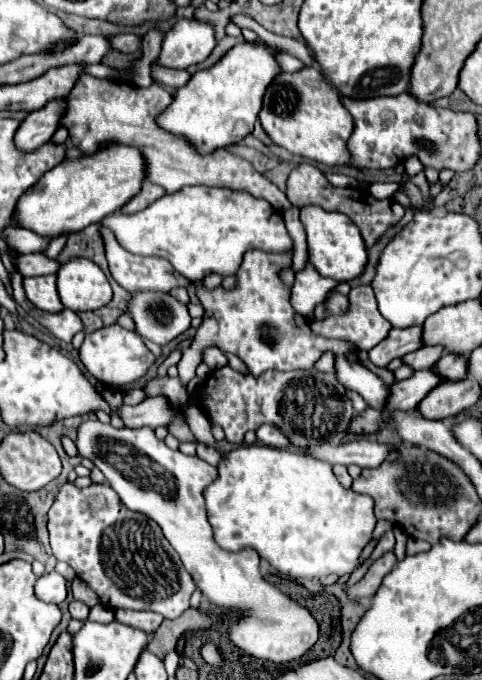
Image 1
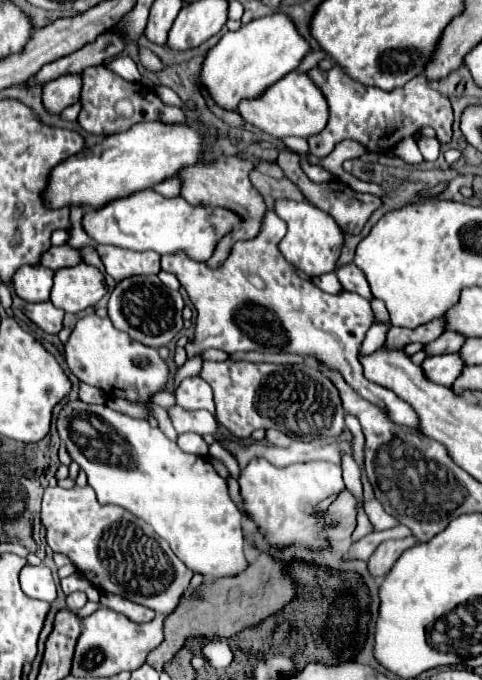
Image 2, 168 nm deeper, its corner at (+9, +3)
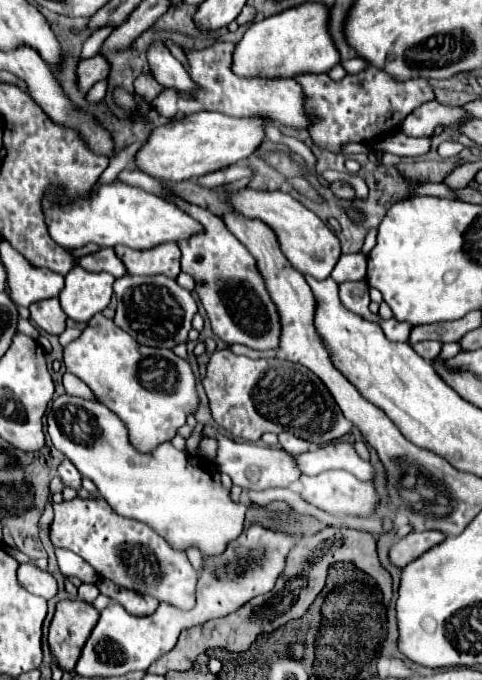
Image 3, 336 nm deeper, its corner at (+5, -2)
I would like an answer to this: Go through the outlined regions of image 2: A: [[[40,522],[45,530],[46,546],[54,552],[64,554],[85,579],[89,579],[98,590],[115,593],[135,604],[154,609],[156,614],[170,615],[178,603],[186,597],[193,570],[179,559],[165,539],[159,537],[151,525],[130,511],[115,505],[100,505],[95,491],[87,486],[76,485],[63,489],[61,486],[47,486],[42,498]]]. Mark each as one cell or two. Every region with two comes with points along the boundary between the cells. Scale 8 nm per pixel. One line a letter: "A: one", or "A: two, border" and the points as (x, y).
A: one

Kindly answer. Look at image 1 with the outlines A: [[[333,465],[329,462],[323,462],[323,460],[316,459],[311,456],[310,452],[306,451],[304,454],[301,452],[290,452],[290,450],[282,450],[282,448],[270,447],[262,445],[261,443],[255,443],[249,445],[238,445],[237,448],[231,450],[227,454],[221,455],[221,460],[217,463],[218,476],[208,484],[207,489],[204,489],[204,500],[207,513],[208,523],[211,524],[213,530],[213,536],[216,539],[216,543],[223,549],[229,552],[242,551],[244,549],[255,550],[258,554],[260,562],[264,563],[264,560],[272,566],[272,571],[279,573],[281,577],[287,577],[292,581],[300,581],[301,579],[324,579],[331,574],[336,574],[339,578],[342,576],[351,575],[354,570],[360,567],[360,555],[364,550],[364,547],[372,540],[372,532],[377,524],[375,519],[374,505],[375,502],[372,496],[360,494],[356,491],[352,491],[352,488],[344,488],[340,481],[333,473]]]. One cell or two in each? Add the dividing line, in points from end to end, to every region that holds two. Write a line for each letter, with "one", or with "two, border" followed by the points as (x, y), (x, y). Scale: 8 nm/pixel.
A: one

